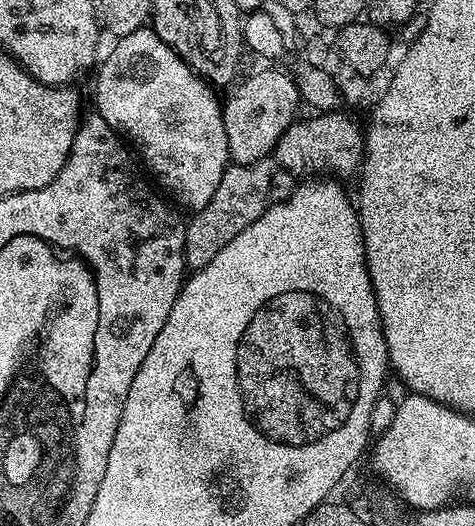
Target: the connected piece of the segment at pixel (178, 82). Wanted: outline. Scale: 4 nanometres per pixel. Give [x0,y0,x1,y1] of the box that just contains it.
[97,27,231,210]

